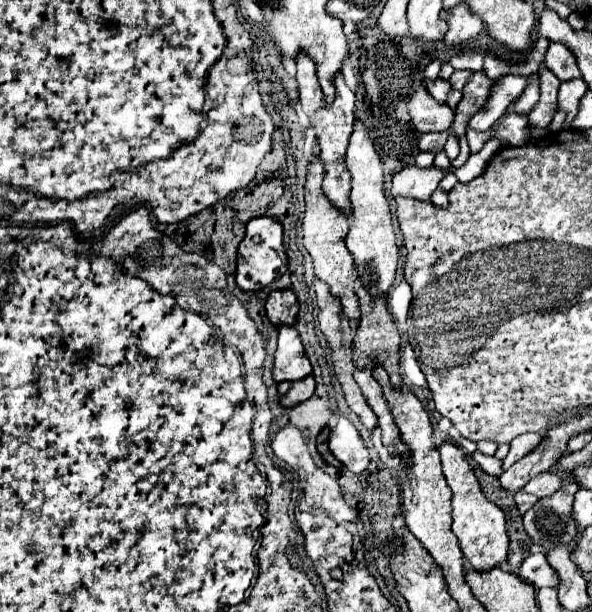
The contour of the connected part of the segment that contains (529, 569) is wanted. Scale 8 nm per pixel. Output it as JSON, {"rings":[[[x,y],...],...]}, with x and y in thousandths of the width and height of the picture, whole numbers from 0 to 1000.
{"rings":[[[904,904],[904,907],[894,907],[880,926],[877,926],[877,943],[900,956],[904,962],[914,962],[914,959],[941,959],[944,956],[944,943],[938,936],[938,930],[931,930],[931,923],[924,920],[921,907],[917,904]]]}

